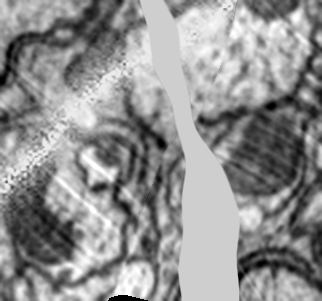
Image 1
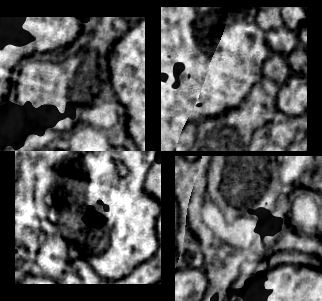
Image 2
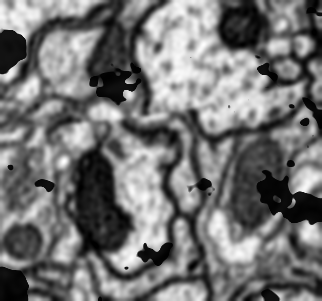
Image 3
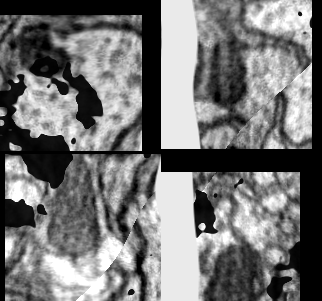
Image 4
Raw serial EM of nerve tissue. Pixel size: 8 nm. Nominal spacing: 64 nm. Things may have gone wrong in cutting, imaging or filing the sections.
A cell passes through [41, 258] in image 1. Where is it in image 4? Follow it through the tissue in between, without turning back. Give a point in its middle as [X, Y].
[213, 275]

